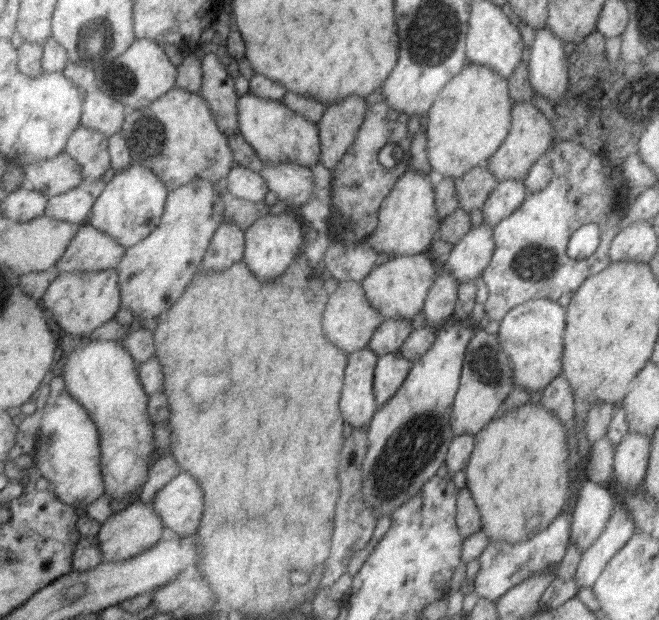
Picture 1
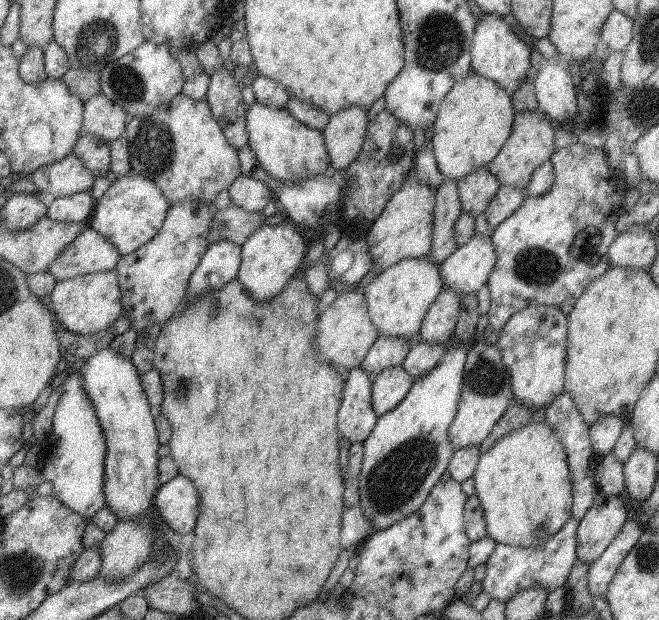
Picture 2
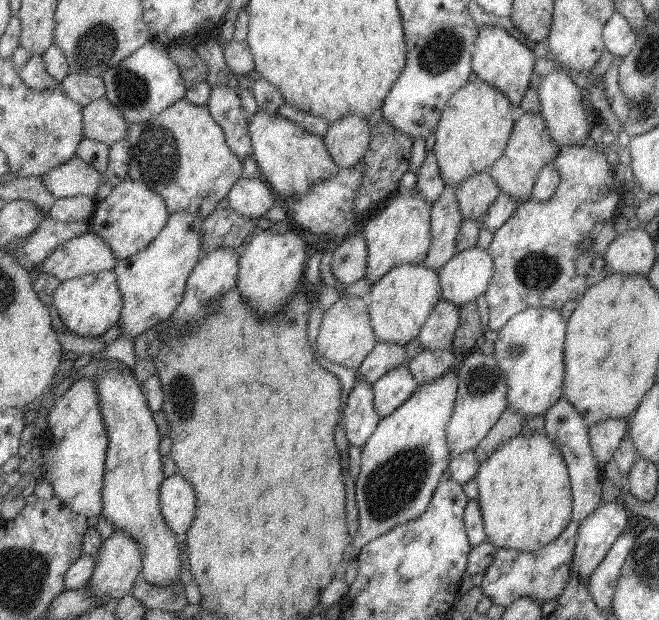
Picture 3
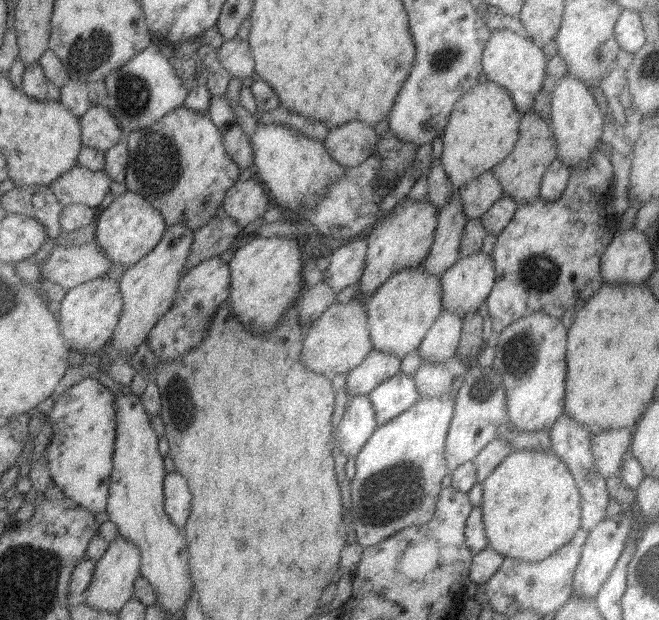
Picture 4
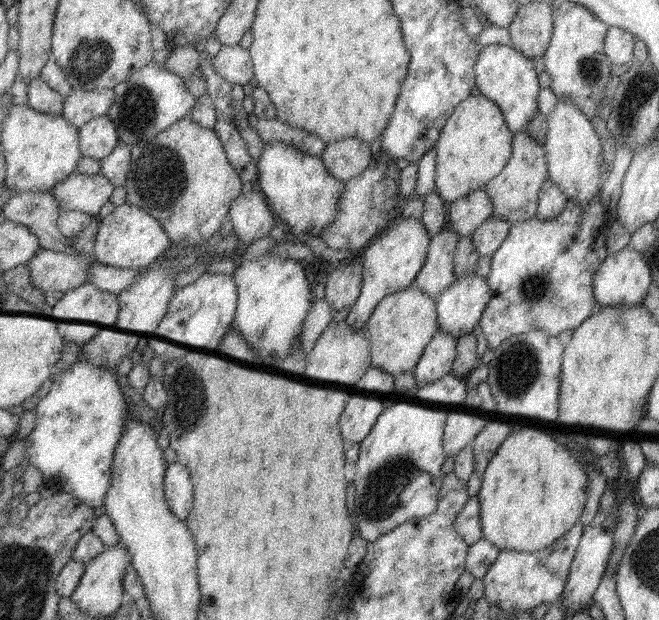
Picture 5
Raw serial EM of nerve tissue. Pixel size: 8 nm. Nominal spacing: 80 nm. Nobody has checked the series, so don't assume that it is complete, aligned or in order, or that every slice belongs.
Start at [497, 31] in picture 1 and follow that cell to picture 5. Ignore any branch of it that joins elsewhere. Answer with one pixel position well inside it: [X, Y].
[500, 73]

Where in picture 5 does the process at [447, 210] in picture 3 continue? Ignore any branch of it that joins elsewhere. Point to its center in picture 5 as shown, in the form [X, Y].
[438, 272]

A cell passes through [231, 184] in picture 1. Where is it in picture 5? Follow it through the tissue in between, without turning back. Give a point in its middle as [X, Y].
[252, 218]

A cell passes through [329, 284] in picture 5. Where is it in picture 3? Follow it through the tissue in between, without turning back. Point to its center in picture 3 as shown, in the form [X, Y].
[349, 262]

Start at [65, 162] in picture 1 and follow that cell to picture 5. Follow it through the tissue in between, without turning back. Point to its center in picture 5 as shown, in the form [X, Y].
[89, 194]

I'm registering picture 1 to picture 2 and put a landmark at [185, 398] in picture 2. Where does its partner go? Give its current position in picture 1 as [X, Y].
[187, 391]

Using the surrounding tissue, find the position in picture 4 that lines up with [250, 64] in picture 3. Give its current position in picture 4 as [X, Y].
[249, 63]

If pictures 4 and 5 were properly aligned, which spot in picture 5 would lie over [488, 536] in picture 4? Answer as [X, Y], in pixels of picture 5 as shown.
[486, 523]

